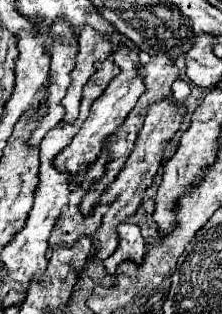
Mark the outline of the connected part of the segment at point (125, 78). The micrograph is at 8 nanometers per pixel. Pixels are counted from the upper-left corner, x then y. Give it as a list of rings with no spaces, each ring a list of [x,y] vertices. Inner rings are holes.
[[[135,45],[117,47],[115,53],[111,55],[111,59],[119,65],[121,73],[109,83],[105,93],[101,93],[101,97],[97,97],[97,101],[93,101],[91,113],[85,119],[85,123],[83,123],[81,131],[77,133],[77,137],[73,137],[73,141],[61,153],[57,153],[57,157],[53,159],[55,169],[61,171],[61,173],[69,173],[69,177],[77,175],[81,171],[81,167],[91,167],[97,161],[97,157],[101,153],[101,147],[103,147],[103,141],[117,131],[117,127],[125,121],[125,117],[131,113],[131,109],[135,107],[137,99],[145,91],[143,77],[139,75],[139,69],[141,69],[139,49]]]

